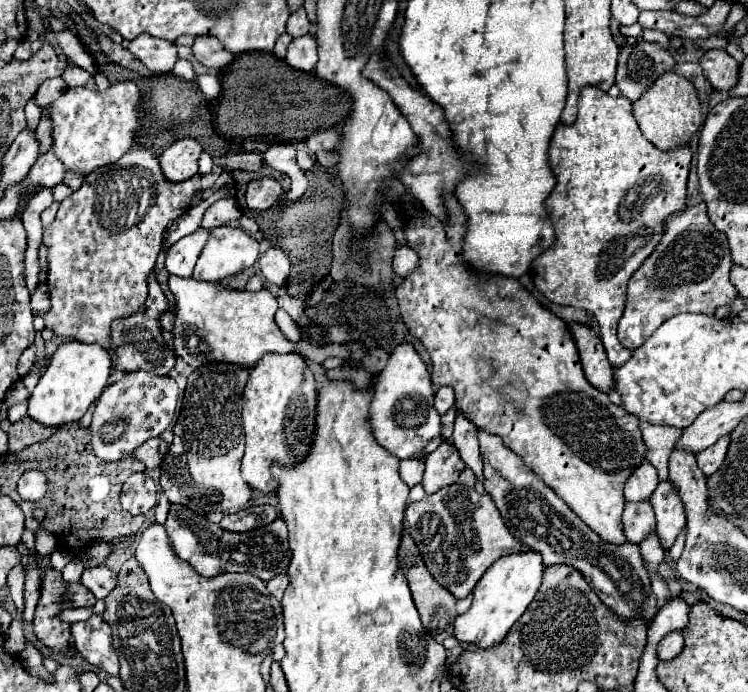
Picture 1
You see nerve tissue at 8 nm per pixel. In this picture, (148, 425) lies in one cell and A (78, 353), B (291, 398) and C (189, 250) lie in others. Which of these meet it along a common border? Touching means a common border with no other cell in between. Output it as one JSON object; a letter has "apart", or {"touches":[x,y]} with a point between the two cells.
{"A":{"touches":[103,390]},"B":"apart","C":"apart"}

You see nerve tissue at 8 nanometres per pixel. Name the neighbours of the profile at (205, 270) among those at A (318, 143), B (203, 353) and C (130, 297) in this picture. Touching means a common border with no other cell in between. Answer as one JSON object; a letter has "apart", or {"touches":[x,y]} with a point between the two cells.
{"A":"apart","B":{"touches":[205,280]},"C":"apart"}

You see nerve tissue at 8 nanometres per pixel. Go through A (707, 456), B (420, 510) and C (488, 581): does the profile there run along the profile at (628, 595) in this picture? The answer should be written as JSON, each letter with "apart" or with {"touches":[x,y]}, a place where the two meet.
{"A":"apart","B":{"touches":[503,519]},"C":{"touches":[539,553]}}

